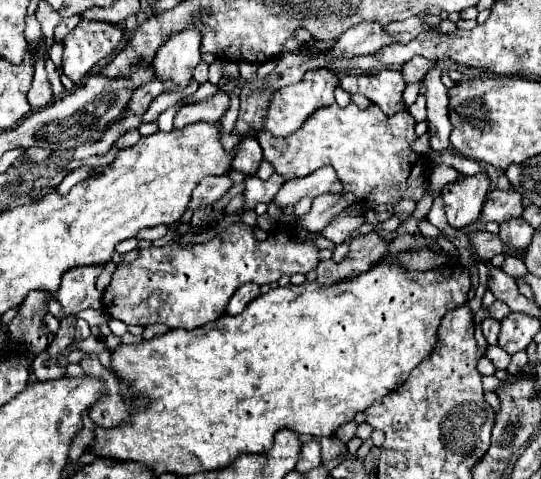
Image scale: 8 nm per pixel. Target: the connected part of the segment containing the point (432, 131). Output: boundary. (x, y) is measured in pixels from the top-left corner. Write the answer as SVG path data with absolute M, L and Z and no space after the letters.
M440 66L428 70L422 84L426 86L426 108L428 108L428 134L430 148L434 152L444 152L450 148L448 136L452 130L448 118L448 88L440 82Z

